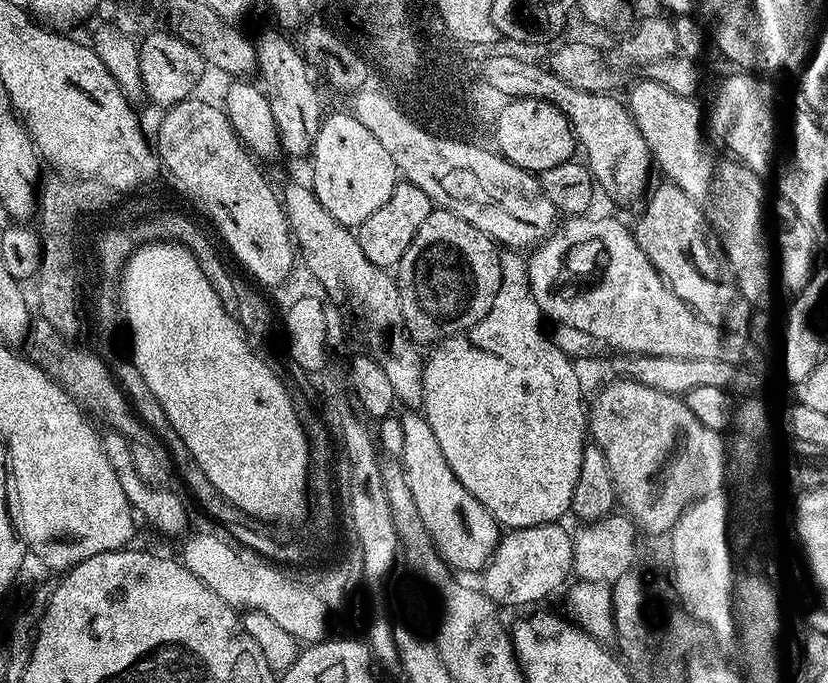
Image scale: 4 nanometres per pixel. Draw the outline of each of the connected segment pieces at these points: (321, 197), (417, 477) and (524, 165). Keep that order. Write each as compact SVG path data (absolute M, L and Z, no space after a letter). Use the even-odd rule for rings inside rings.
M336 112L333 116L325 115L321 119L316 145L310 153L310 187L318 202L322 202L322 206L337 222L356 230L362 222L366 222L366 218L370 218L370 214L374 214L374 210L379 210L389 200L394 186L398 183L398 173L396 163L392 161L390 154L386 154L382 142L378 142L378 138L374 138L374 134L370 134L370 130L366 130L366 126L362 126L356 116L344 112Z
M404 410L399 413L399 418L402 434L406 434L406 438L398 459L404 466L406 486L410 486L414 506L418 506L418 515L422 517L439 559L460 572L479 573L500 541L501 525L486 511L482 502L478 502L478 498L474 498L474 494L470 494L470 490L458 482L423 411Z
M533 96L512 98L506 110L500 115L498 129L494 132L495 147L501 156L505 156L514 166L533 174L550 170L562 162L573 159L578 141L572 125L560 109L545 100L536 100Z

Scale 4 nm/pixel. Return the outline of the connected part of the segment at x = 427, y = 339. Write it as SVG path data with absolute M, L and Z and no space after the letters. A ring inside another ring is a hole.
M445 208L433 210L426 222L418 226L414 242L406 246L406 254L402 254L394 269L396 289L400 292L404 330L409 337L417 345L435 346L448 336L457 336L460 332L473 328L482 318L486 318L490 306L494 306L494 298L502 282L499 256L497 245L485 232L470 226L470 222L450 214Z

